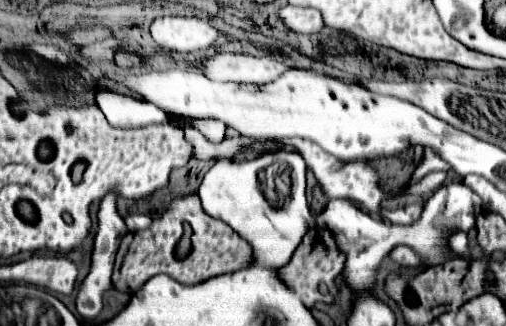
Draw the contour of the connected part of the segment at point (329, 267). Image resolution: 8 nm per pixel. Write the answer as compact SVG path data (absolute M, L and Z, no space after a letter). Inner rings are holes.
M321 231L317 233L317 241L315 245L311 247L311 251L305 255L305 257L295 257L291 259L283 269L281 269L281 277L283 281L293 287L301 297L303 297L303 303L307 307L313 307L317 301L325 301L325 303L331 303L335 299L335 285L333 281L341 275L343 271L343 263L345 263L345 255L337 249L335 241L333 241L333 235L329 231ZM319 283L327 283L329 285L329 295L321 295L319 293Z

